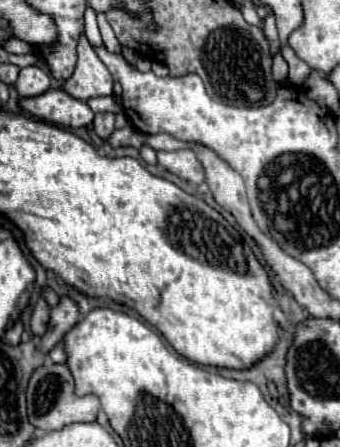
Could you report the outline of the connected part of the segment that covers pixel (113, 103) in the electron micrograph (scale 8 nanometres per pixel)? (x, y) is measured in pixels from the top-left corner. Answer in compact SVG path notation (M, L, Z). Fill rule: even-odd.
M112 95L112 97L96 97L96 99L88 99L86 105L90 105L92 111L110 111L110 113L118 113L120 101Z

